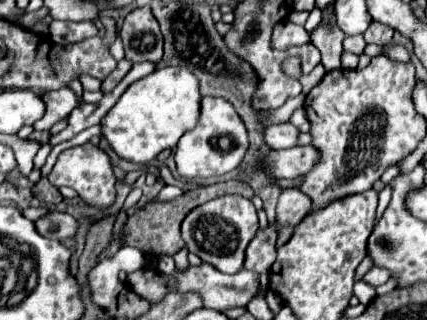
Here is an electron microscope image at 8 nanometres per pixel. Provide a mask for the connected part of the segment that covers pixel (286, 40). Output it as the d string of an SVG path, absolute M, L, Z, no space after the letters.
M281 20L275 24L273 28L273 36L271 36L273 48L277 50L287 50L291 46L301 46L309 42L309 34L303 26L293 24L291 20Z

